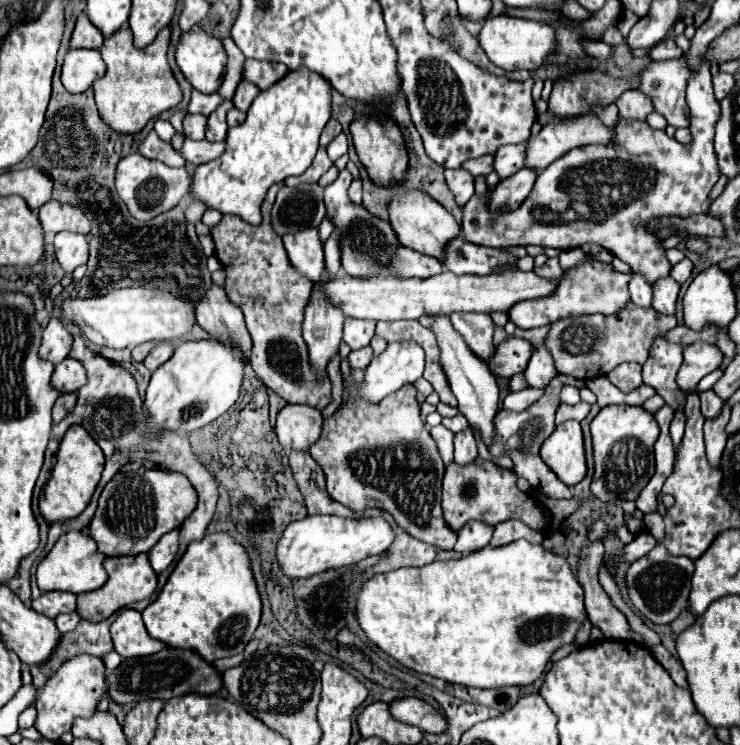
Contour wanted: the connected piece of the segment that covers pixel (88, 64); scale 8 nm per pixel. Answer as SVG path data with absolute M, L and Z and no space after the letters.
M71 48L63 62L61 80L69 92L77 94L85 92L103 74L105 74L105 62L101 60L99 50Z

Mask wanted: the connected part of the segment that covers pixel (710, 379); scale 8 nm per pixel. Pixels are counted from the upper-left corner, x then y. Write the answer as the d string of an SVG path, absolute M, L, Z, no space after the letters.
M715 370L715 372L707 374L707 376L697 384L697 388L695 388L691 394L701 394L701 392L705 392L705 390L711 390L713 384L721 378L721 374L723 374L723 370Z

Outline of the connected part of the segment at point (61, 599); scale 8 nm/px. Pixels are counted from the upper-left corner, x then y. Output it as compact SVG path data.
M45 592L41 594L41 598L33 600L31 608L35 608L35 612L45 614L49 618L57 618L63 612L73 612L77 606L75 600L77 596L71 592Z

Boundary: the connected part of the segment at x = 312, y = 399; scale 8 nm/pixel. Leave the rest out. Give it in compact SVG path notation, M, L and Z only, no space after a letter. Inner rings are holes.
M279 184L269 188L261 206L263 222L259 226L245 224L237 216L223 216L223 220L211 228L211 236L215 242L215 256L227 272L225 292L229 300L237 304L245 314L247 330L253 340L253 352L249 360L255 374L267 388L277 392L287 402L309 404L317 410L323 410L331 404L331 384L329 380L323 380L321 384L313 376L309 368L307 348L301 338L303 310L309 304L313 284L293 270L281 238L271 230L269 222L269 212L279 188Z

